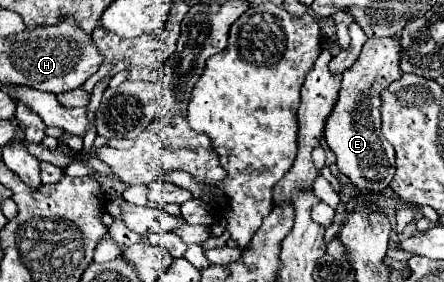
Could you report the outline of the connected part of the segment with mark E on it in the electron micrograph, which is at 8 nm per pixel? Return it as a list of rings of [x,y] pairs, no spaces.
[[[396,37],[368,39],[362,55],[352,69],[342,75],[342,89],[334,105],[334,113],[326,121],[326,143],[336,153],[338,169],[356,189],[368,189],[366,195],[380,195],[394,179],[394,147],[380,129],[380,93],[400,77],[400,45]]]

